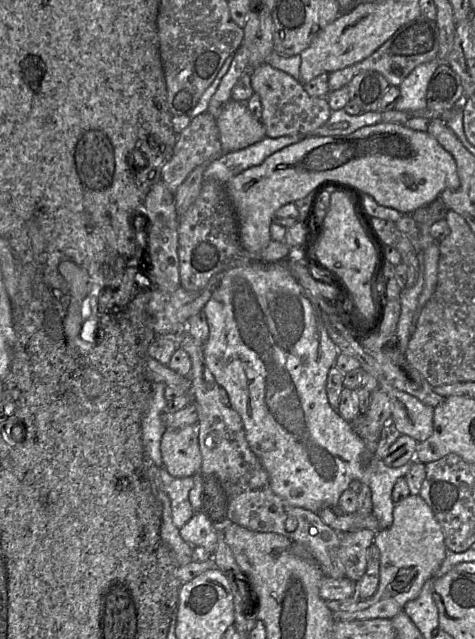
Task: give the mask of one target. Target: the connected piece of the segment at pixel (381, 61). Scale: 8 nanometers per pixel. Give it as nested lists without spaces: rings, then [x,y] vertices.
[[[420,16],[401,26],[383,45],[361,62],[328,74],[331,91],[348,85],[353,77],[364,71],[382,74],[390,86],[399,86],[419,65],[437,60],[440,47],[439,29],[435,20]]]

